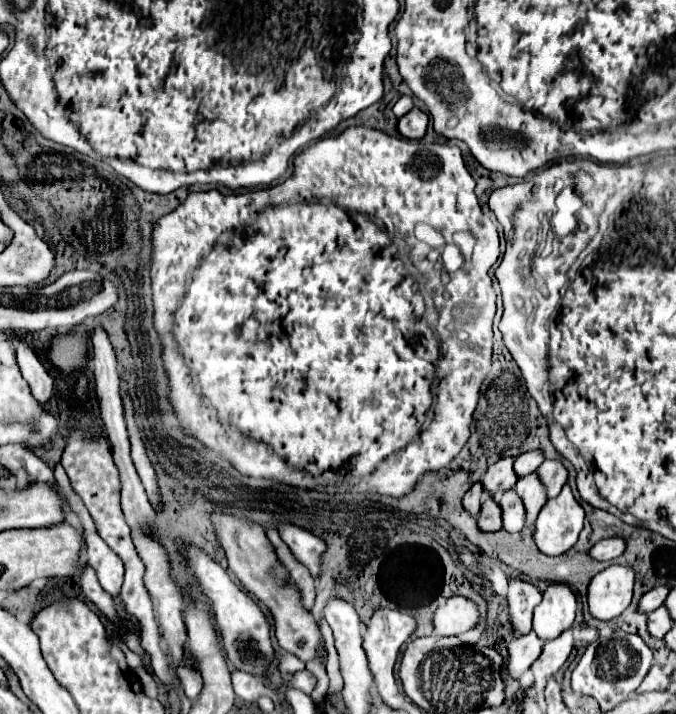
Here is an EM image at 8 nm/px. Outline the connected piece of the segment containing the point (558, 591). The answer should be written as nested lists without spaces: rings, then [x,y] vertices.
[[[552,583],[544,591],[542,603],[534,609],[532,629],[544,639],[550,641],[558,637],[564,629],[572,627],[578,611],[578,599],[570,585]]]

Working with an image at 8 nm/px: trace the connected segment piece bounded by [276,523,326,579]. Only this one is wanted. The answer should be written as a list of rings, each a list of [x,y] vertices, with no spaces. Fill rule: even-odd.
[[[276,523],[280,539],[288,545],[296,561],[300,561],[310,575],[316,579],[322,569],[322,557],[326,553],[326,543],[318,539],[308,529],[302,529],[294,523]]]

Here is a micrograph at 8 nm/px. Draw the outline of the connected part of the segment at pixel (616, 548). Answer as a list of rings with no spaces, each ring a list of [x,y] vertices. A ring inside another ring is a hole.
[[[610,537],[610,539],[602,539],[598,541],[592,549],[590,549],[590,555],[598,561],[608,561],[608,559],[616,559],[620,557],[620,553],[624,553],[624,539],[620,537]]]

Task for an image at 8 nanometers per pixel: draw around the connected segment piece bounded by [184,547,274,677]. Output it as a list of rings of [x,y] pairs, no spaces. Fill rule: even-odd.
[[[186,547],[184,553],[190,557],[190,567],[200,579],[200,587],[206,595],[206,601],[212,605],[214,619],[216,619],[216,629],[222,633],[222,647],[226,651],[228,661],[250,675],[266,675],[268,663],[272,661],[272,645],[270,645],[270,627],[258,609],[258,603],[252,601],[242,589],[236,587],[236,583],[228,577],[228,573],[212,561],[206,553],[194,547]]]

